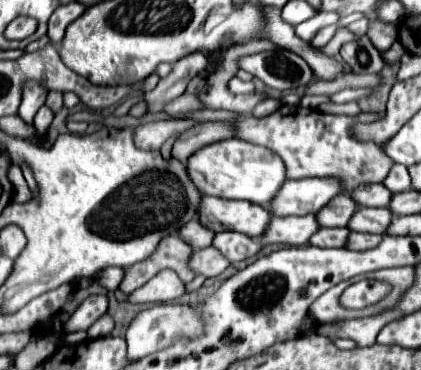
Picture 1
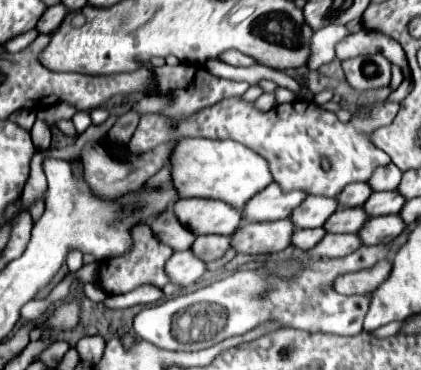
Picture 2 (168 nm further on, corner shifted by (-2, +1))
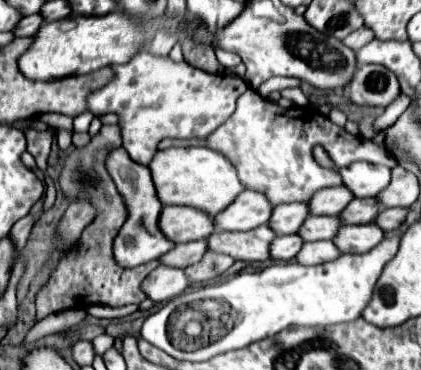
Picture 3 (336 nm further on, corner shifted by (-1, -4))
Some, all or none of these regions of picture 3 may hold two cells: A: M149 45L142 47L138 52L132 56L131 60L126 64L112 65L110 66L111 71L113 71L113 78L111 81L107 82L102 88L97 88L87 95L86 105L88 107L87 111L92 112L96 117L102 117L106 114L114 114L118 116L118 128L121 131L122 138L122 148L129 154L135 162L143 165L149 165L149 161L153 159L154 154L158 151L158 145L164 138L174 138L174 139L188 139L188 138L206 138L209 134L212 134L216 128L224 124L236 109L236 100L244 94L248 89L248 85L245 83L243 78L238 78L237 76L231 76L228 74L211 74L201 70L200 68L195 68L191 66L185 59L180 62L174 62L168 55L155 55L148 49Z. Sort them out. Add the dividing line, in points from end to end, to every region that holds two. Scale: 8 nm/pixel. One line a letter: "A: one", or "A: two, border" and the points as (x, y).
A: one

